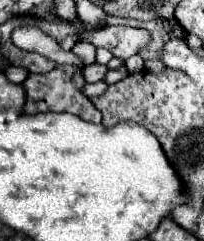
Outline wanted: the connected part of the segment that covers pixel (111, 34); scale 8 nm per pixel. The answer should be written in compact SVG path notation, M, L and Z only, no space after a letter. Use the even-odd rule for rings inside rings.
M106 25L93 33L85 33L83 39L93 43L95 47L105 47L113 53L113 57L125 61L149 43L149 33L145 29Z

